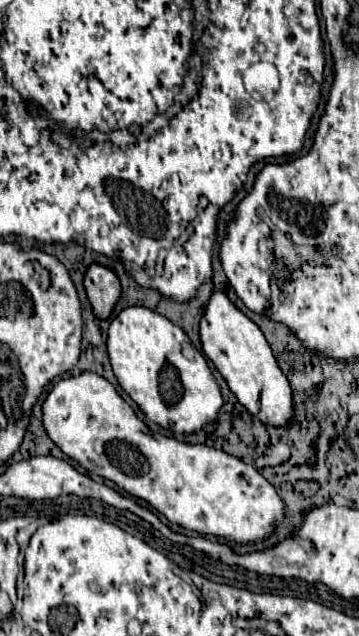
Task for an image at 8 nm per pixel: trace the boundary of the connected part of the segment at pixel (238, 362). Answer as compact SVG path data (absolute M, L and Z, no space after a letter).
M223 290L211 292L211 298L199 320L201 346L207 358L217 366L217 370L227 380L231 392L237 400L261 422L281 426L293 420L291 412L291 386L285 374L279 370L269 344L265 342L259 326L251 322Z

